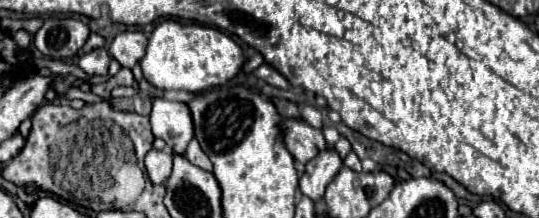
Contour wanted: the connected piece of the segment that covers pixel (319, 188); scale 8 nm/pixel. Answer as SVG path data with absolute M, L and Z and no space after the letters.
M325 149L323 153L319 153L319 157L311 159L305 165L305 171L299 179L299 187L303 195L311 197L313 201L321 199L325 193L325 187L331 183L335 173L339 173L341 165L343 165L343 159L337 155L335 149Z

